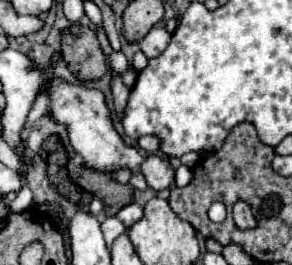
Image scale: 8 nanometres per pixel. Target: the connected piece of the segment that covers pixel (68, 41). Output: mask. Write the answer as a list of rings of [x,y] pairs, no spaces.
[[[70,25],[62,33],[62,59],[80,81],[96,81],[108,73],[96,33],[86,25]]]

